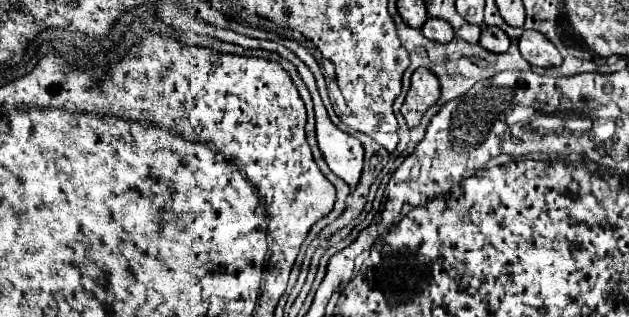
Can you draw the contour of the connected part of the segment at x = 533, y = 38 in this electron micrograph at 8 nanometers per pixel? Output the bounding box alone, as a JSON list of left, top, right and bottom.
[518,30,562,68]

